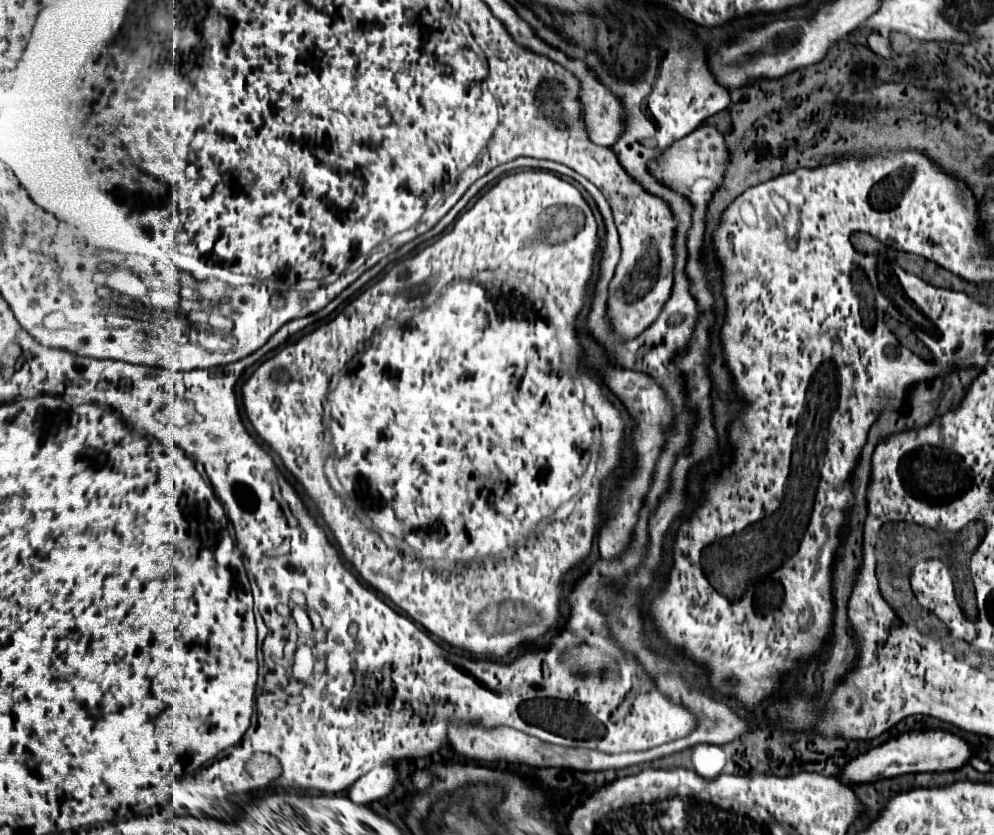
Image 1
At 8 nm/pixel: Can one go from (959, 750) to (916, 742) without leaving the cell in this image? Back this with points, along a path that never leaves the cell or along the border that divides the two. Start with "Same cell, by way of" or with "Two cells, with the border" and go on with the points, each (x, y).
Same cell, by way of (938, 746)

